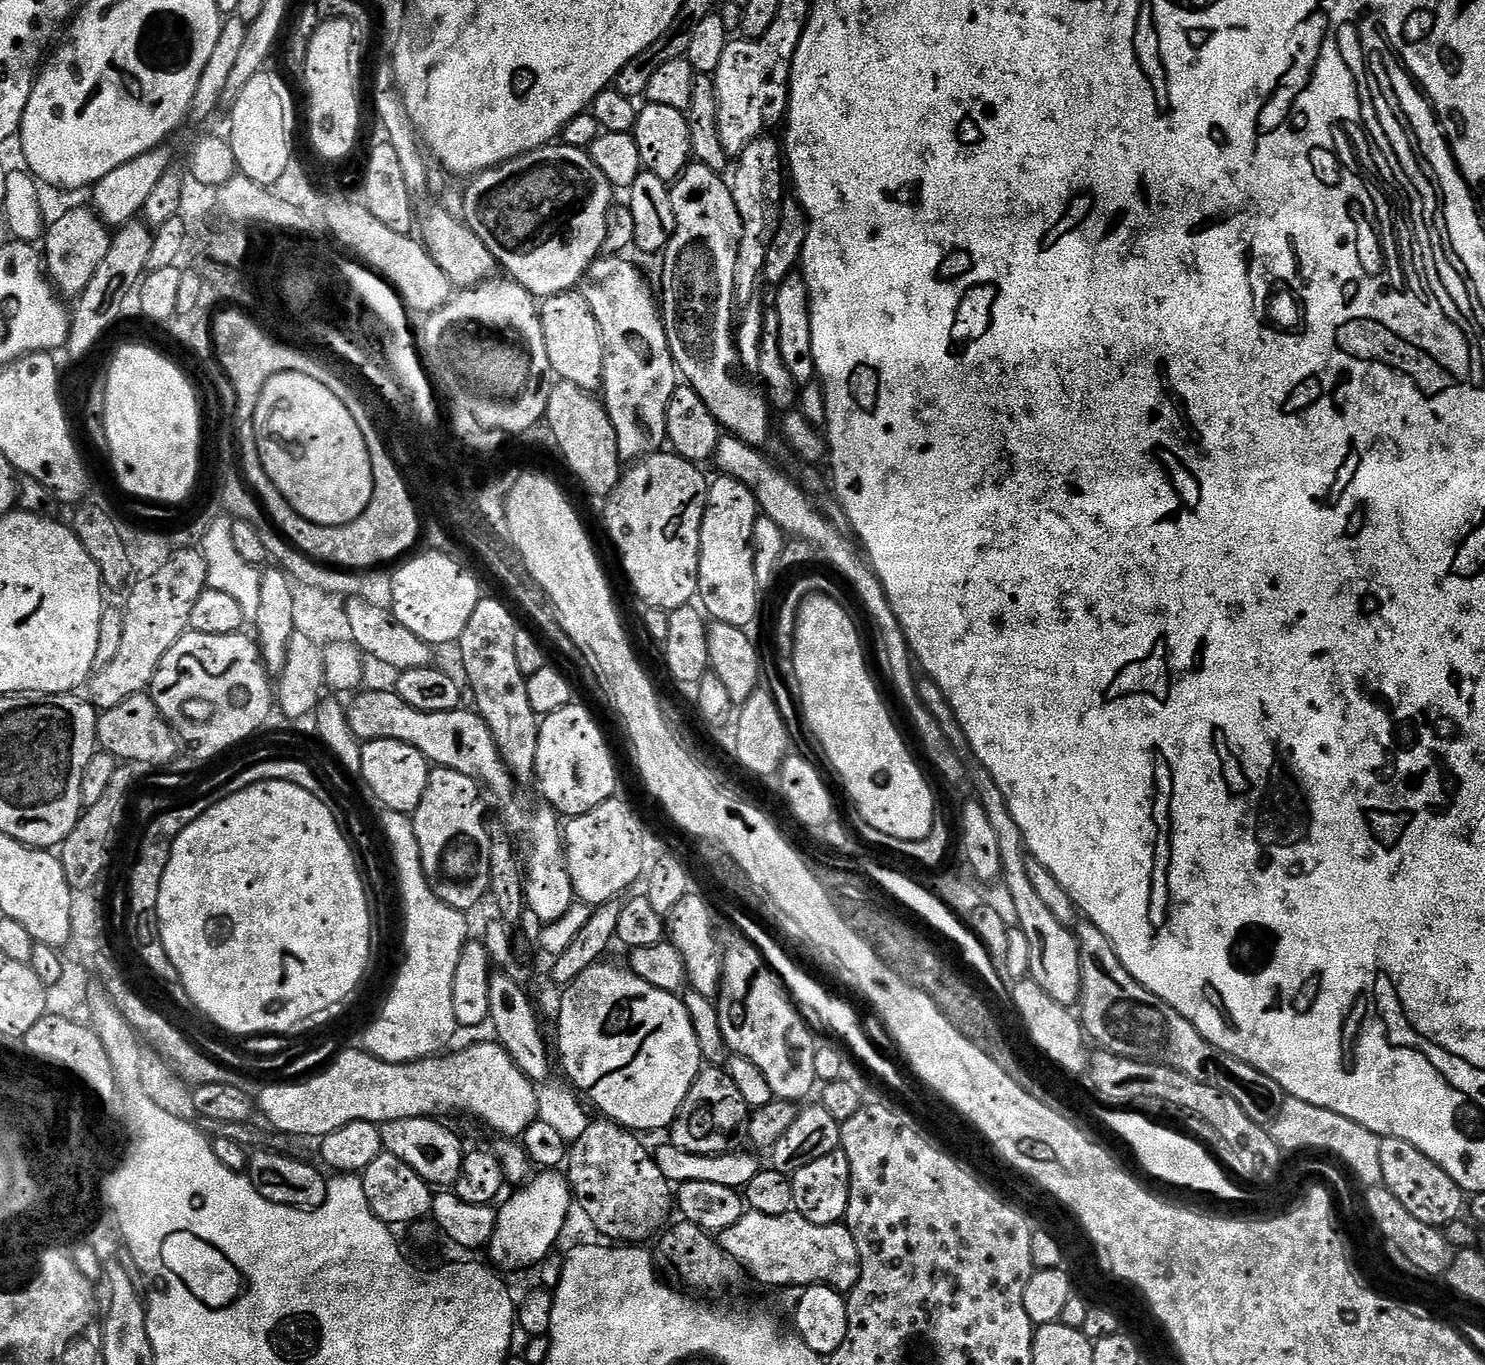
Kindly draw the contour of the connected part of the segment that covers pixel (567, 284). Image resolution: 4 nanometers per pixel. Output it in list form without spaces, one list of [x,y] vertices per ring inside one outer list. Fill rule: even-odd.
[[[553,142],[546,144],[542,148],[536,148],[532,152],[527,152],[521,156],[515,156],[513,160],[508,160],[504,164],[499,164],[496,168],[487,168],[484,172],[478,172],[471,177],[470,186],[467,185],[463,189],[465,202],[465,216],[463,221],[468,225],[470,230],[474,230],[474,234],[478,234],[478,238],[482,238],[482,242],[486,242],[486,246],[490,250],[490,254],[494,254],[497,265],[501,269],[505,268],[507,275],[513,280],[517,280],[527,292],[532,293],[537,298],[547,298],[549,296],[557,296],[563,292],[571,292],[579,285],[580,279],[586,274],[586,270],[602,253],[602,242],[606,238],[606,220],[608,211],[614,206],[614,189],[612,184],[606,178],[606,174],[602,174],[602,170],[598,170],[598,166],[592,160],[591,155],[583,148],[571,148],[563,142]]]

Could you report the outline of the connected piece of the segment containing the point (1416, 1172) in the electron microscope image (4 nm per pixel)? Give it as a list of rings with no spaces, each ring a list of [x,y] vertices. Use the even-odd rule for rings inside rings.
[[[1386,1136],[1381,1139],[1378,1146],[1378,1155],[1382,1165],[1382,1184],[1418,1218],[1418,1222],[1426,1222],[1431,1228],[1443,1229],[1450,1222],[1461,1219],[1463,1210],[1466,1208],[1466,1193],[1463,1188],[1442,1170],[1418,1146],[1410,1142],[1402,1142],[1402,1138]]]

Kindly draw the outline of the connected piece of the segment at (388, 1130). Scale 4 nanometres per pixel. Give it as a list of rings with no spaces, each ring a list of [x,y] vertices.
[[[431,1116],[422,1118],[398,1118],[394,1122],[379,1125],[384,1151],[402,1158],[418,1175],[433,1186],[452,1186],[460,1177],[466,1145],[439,1119]]]

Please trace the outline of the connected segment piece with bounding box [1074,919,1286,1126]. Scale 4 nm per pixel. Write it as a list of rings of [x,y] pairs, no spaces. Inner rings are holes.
[[[1081,919],[1074,931],[1080,943],[1082,970],[1078,1015],[1089,1041],[1097,1040],[1103,1051],[1113,1052],[1115,1056],[1178,1070],[1194,1078],[1194,1082],[1202,1082],[1202,1086],[1214,1086],[1214,1090],[1230,1094],[1230,1098],[1234,1098],[1234,1102],[1238,1102],[1238,1106],[1242,1106],[1254,1122],[1265,1126],[1275,1122],[1286,1093],[1278,1082],[1274,1082],[1274,1078],[1266,1078],[1262,1070],[1254,1070],[1254,1066],[1246,1066],[1246,1062],[1238,1062],[1238,1058],[1205,1042],[1202,1034],[1198,1034],[1198,1030],[1194,1030],[1194,1026],[1186,1022],[1178,1010],[1162,1002],[1162,998],[1150,994],[1146,986],[1131,976],[1126,966],[1122,966],[1110,938],[1106,938],[1098,926]]]

